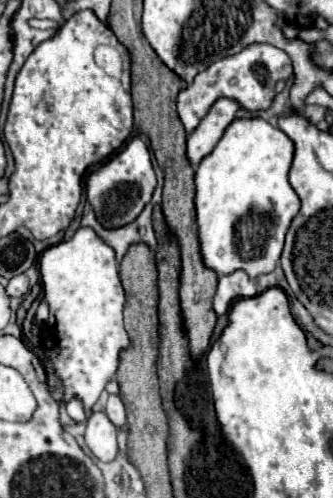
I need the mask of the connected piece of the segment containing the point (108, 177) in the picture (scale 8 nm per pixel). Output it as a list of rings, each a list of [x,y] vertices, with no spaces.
[[[135,137],[131,139],[115,157],[111,157],[107,163],[91,171],[85,179],[85,197],[91,203],[97,221],[105,229],[119,229],[127,223],[133,223],[143,207],[151,201],[153,189],[157,185],[155,171],[151,165],[151,155],[143,139]]]

